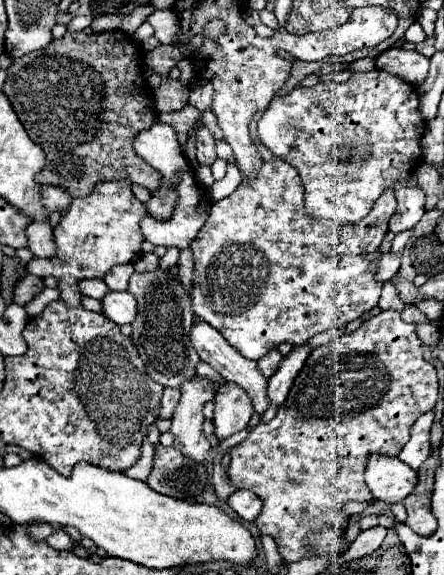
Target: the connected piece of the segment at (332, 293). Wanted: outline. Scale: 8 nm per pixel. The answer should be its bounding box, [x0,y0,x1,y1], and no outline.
[191,159,395,361]

